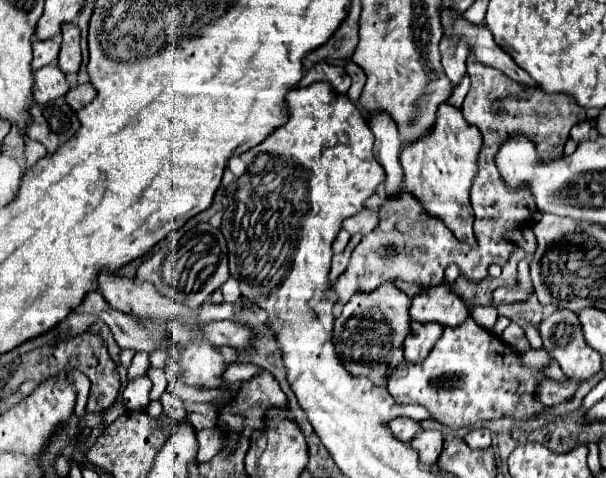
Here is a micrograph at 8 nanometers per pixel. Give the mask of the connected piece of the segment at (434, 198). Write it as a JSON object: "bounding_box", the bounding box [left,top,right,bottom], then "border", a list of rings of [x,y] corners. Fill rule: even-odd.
{"bounding_box":[401,103,481,245],"border":[[[443,103],[437,111],[437,123],[433,127],[433,131],[429,131],[423,139],[415,141],[415,145],[409,145],[401,151],[401,167],[405,173],[405,187],[407,191],[419,199],[423,211],[429,217],[437,217],[443,223],[447,223],[447,227],[451,227],[451,233],[459,239],[459,241],[467,241],[469,245],[475,245],[475,235],[473,235],[473,209],[471,209],[471,201],[469,201],[469,187],[471,187],[471,179],[475,177],[475,167],[477,167],[477,155],[479,155],[479,147],[481,147],[481,135],[479,131],[475,131],[475,127],[467,127],[463,115],[459,109],[451,107],[449,103]]]}

